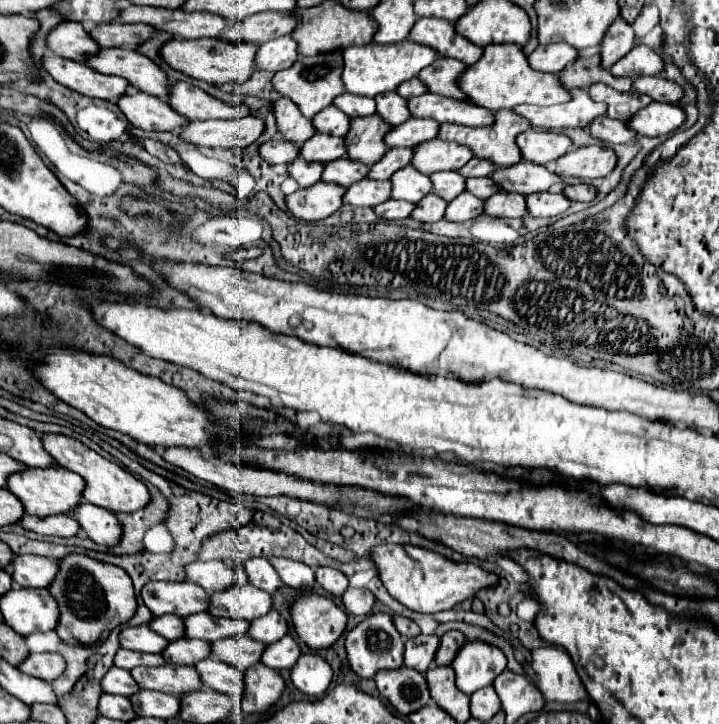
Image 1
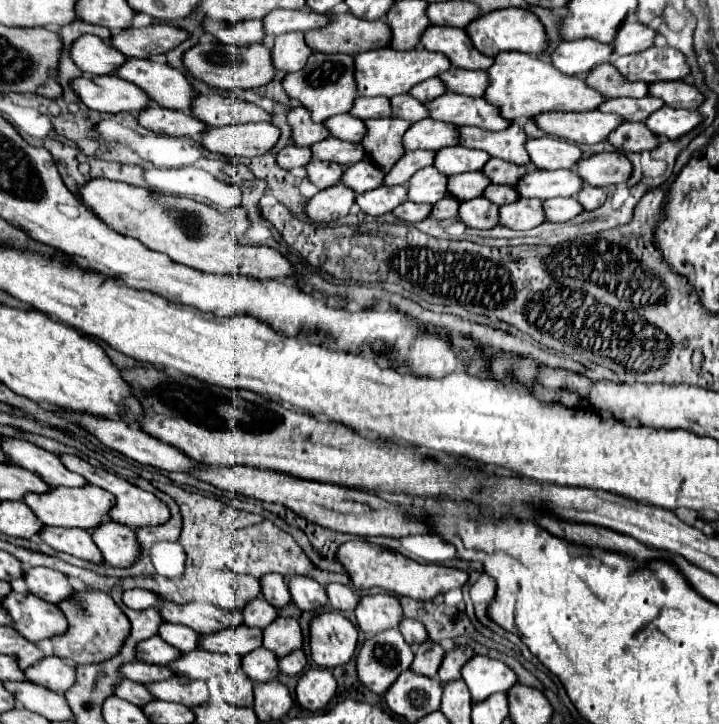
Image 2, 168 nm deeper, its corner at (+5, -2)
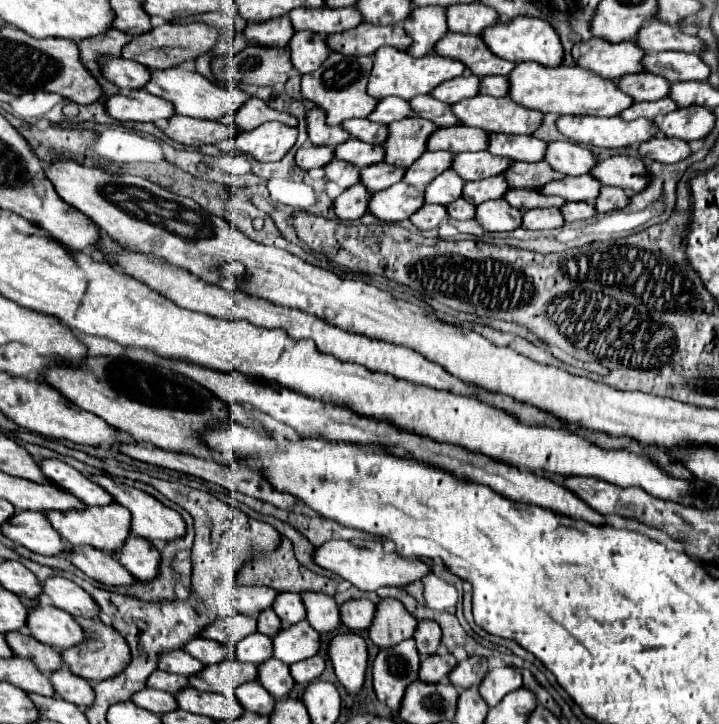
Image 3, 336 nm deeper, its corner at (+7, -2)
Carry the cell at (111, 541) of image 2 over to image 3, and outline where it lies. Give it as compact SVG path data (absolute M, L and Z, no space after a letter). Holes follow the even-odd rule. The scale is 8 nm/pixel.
M134 534L128 538L128 544L120 552L116 552L116 556L124 564L124 568L128 568L128 572L132 572L132 576L142 582L154 582L160 574L160 552L152 542L142 540Z

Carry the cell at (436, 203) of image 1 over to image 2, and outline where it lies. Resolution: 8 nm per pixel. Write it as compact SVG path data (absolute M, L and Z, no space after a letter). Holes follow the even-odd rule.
M446 196L444 200L440 200L440 202L436 202L436 204L432 206L430 216L432 216L434 220L448 220L448 218L456 218L458 204L460 204L458 200L454 200L452 196Z

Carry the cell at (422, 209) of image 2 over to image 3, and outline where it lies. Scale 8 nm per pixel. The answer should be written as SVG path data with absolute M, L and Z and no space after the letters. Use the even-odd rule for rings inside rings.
M424 204L424 208L420 208L420 212L416 212L416 216L412 216L412 224L418 230L432 230L438 228L438 224L448 218L446 206L438 206L438 204Z

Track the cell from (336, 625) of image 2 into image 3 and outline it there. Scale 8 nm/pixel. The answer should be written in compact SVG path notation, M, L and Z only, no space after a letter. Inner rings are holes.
M354 632L336 634L330 642L328 656L340 684L348 690L348 694L358 694L364 688L368 668L368 648L364 638Z

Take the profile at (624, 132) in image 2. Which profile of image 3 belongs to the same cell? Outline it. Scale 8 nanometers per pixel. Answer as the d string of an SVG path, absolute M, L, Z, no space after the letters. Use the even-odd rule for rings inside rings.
M660 136L660 140L650 140L648 144L640 146L640 156L650 158L662 164L676 164L692 154L688 142L678 138L666 138Z

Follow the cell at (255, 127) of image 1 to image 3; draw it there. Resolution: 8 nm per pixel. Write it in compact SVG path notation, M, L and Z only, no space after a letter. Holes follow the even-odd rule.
M268 122L250 132L238 132L234 138L236 148L246 156L260 162L278 162L296 144L298 128L286 126L282 122Z

